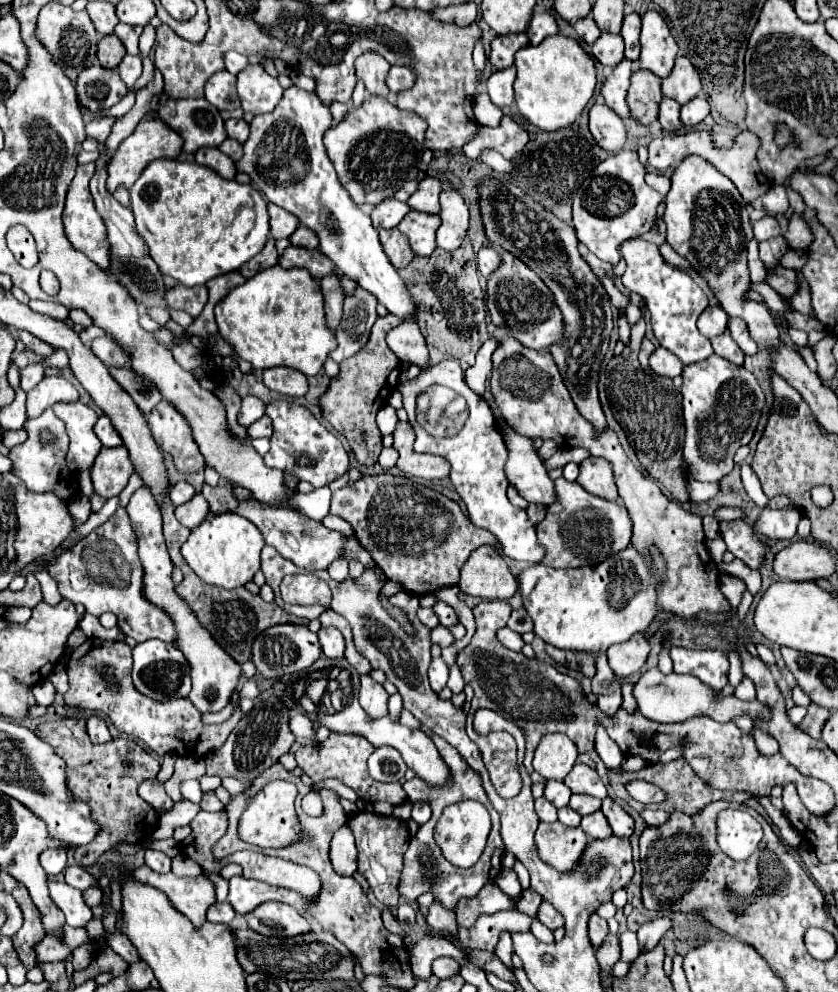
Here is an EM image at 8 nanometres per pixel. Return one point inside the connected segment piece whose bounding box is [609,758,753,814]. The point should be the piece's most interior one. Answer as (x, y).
(687, 792)

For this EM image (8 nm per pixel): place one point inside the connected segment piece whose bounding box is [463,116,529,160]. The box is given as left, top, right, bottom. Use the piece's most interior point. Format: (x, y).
(509, 139)

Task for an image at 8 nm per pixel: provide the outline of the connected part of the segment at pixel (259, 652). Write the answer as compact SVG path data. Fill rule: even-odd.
M279 624L263 630L259 638L253 642L253 664L257 666L259 674L269 680L277 680L287 674L299 674L305 668L309 668L319 656L321 656L321 646L317 634L313 634L307 626L301 624Z

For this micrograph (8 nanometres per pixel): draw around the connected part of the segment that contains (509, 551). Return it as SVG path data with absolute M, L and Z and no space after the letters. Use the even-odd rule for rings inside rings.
M443 360L441 366L433 366L429 370L423 370L415 380L411 380L409 384L399 384L398 389L403 394L403 406L406 410L409 418L409 423L412 428L415 428L415 434L417 434L417 440L419 442L425 442L427 434L425 430L419 426L416 421L416 400L417 396L433 386L433 384L443 384L443 386L449 386L453 388L457 394L461 394L465 400L467 400L467 406L469 406L469 420L465 422L465 426L457 432L457 436L451 436L451 438L441 438L437 440L435 438L435 448L427 448L427 446L421 446L421 448L415 448L415 452L421 452L421 454L437 454L437 456L443 456L445 460L449 460L451 464L451 482L457 490L457 494L463 498L465 506L467 506L467 514L469 514L469 520L479 526L479 528L485 528L489 530L491 534L495 534L503 546L503 552L513 558L513 560L519 560L519 562L531 562L531 564L541 564L543 562L543 546L539 546L539 540L537 540L537 530L535 530L535 524L529 520L527 512L521 510L521 508L515 508L509 498L507 498L507 476L503 472L503 466L507 462L507 448L505 448L505 442L503 442L503 436L497 428L497 420L493 416L493 410L489 408L489 404L477 396L463 380L463 370L459 366L459 362L455 360Z

